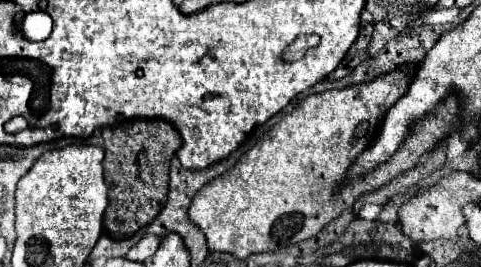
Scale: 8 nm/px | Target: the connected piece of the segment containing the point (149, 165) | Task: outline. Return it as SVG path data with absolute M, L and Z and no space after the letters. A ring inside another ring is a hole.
M163 119L125 121L115 127L105 127L101 135L105 139L103 169L105 169L105 183L109 187L109 207L105 209L103 229L105 235L111 239L127 239L135 235L139 229L143 229L147 223L151 223L163 209L169 191L169 167L171 159L175 157L175 151L181 147L181 135L171 123Z

